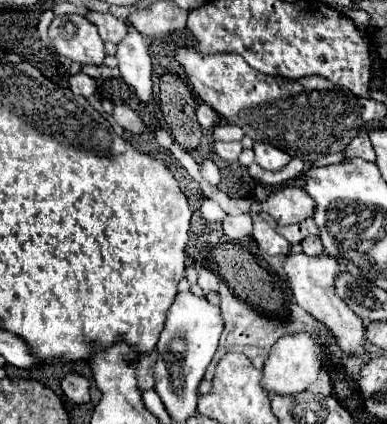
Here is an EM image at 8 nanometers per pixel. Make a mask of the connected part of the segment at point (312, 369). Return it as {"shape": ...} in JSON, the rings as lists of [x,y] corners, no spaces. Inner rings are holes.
{"shape":[[[313,333],[285,335],[271,347],[271,353],[265,359],[263,381],[261,383],[271,395],[295,395],[295,393],[301,393],[317,379],[317,375],[321,371],[321,359],[323,359],[321,343],[315,341]]]}

